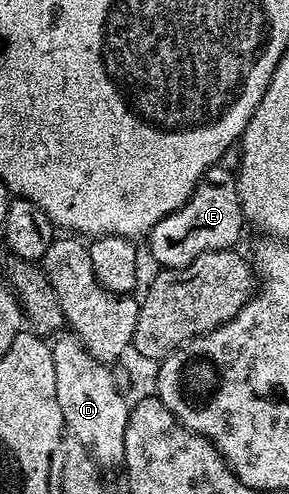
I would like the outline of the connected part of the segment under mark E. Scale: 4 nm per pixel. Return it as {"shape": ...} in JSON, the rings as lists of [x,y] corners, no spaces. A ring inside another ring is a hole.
{"shape":[[[217,166],[206,170],[204,179],[192,191],[188,201],[178,210],[166,214],[166,218],[159,220],[148,232],[146,237],[148,252],[160,263],[159,267],[161,269],[181,268],[190,262],[194,262],[194,258],[198,258],[207,252],[232,250],[237,247],[236,243],[240,240],[240,231],[246,228],[246,217],[244,207],[240,204],[240,195],[236,185],[236,172],[233,169],[230,170],[224,167]]]}

